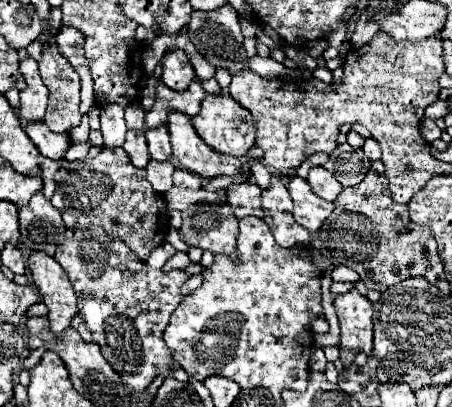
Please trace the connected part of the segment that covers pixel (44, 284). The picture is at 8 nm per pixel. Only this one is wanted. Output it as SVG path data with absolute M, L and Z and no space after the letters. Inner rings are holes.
M32 252L28 258L32 282L40 290L42 300L48 306L50 330L60 334L70 326L76 314L76 294L64 272L64 268L44 252Z

